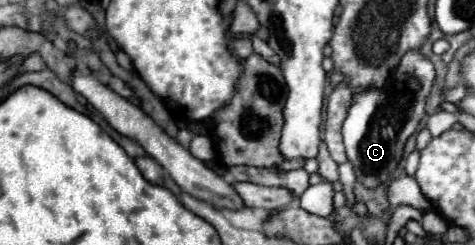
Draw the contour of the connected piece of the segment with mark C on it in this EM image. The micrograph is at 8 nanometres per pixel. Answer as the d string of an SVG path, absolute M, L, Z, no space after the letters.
M419 50L405 52L399 64L391 70L381 88L361 88L353 92L347 118L343 122L343 144L347 160L353 164L355 178L365 188L375 188L379 184L387 186L393 180L405 142L411 134L419 130L419 122L425 118L425 102L429 98L435 80L433 62Z

